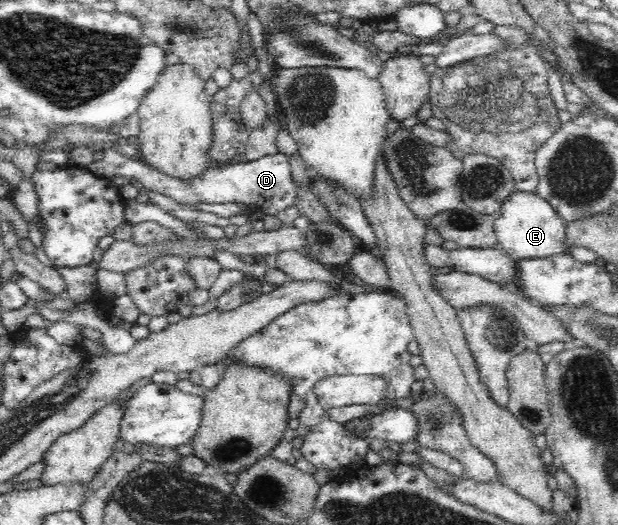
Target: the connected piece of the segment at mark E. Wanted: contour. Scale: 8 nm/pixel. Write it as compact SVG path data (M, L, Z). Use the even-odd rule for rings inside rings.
M512 192L500 209L500 216L494 221L495 237L498 246L508 251L512 258L548 259L571 253L566 236L567 223L561 215L537 193Z

